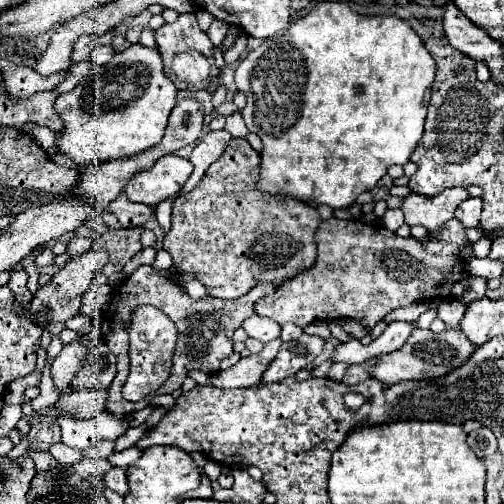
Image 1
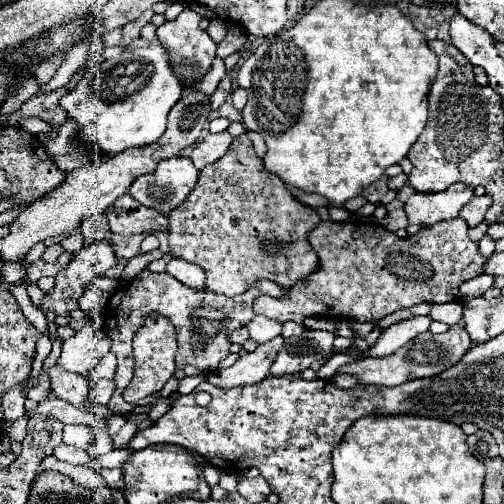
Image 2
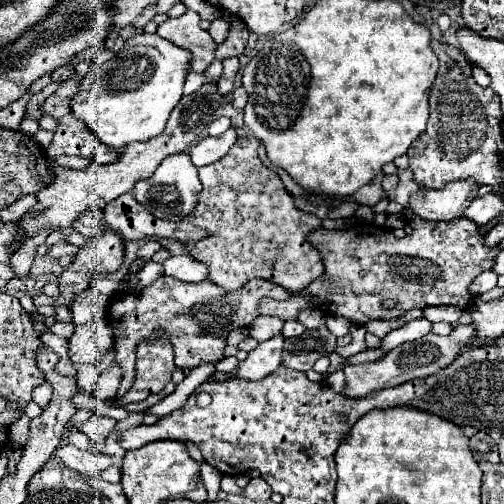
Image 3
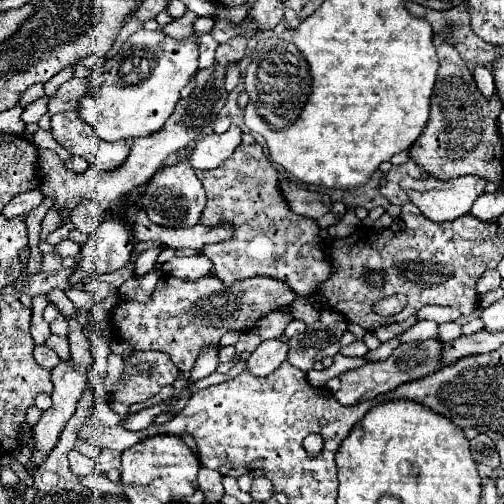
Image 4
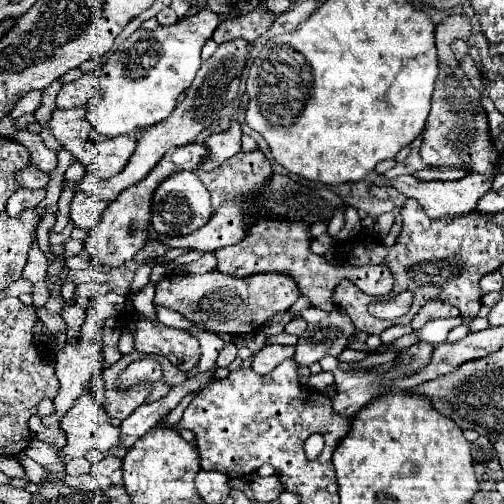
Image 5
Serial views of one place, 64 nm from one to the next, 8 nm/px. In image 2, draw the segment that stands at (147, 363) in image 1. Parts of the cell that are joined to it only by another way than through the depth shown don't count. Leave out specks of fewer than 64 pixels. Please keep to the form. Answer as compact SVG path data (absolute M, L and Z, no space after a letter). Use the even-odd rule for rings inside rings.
M150 316L144 320L144 326L134 336L134 358L136 358L136 372L132 382L123 392L126 402L137 404L137 402L148 395L159 392L162 386L172 378L174 374L174 354L176 354L176 332L174 326L162 318L162 316Z

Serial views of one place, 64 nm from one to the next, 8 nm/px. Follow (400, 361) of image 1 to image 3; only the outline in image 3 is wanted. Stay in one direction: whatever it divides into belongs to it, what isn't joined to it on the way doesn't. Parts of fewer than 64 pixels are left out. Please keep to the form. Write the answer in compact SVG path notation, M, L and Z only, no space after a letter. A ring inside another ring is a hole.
M472 324L468 326L456 326L454 332L450 336L438 336L438 334L426 334L424 338L420 338L418 342L408 342L402 344L394 350L390 350L382 360L378 362L366 362L366 364L350 364L344 368L344 376L346 376L346 388L344 388L344 396L348 398L364 398L376 390L384 390L384 388L394 388L400 386L408 380L414 378L426 378L436 374L438 370L446 368L458 354L462 344L466 344L470 338L474 336L474 328Z

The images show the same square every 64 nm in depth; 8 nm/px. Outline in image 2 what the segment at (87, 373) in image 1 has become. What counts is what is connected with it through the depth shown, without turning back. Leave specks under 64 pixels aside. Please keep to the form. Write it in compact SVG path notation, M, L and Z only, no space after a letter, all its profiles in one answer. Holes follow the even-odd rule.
M108 352L102 358L102 378L112 378L116 370L116 356L112 356L112 352Z

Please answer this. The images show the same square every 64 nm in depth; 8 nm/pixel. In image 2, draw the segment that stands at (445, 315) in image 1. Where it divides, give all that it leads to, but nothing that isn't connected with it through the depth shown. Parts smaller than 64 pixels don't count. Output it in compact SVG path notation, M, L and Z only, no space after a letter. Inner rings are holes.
M448 302L448 304L436 304L428 312L432 320L446 322L448 326L456 326L458 320L462 318L462 302Z

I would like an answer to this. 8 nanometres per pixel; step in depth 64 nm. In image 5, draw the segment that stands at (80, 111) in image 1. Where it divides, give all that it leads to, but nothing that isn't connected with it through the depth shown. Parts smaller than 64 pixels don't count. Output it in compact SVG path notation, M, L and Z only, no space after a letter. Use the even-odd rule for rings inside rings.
M210 8L184 16L170 26L136 30L120 44L120 72L106 72L106 90L88 104L88 120L104 136L120 136L132 130L146 130L168 118L176 98L192 84L200 68L200 50L222 18Z

